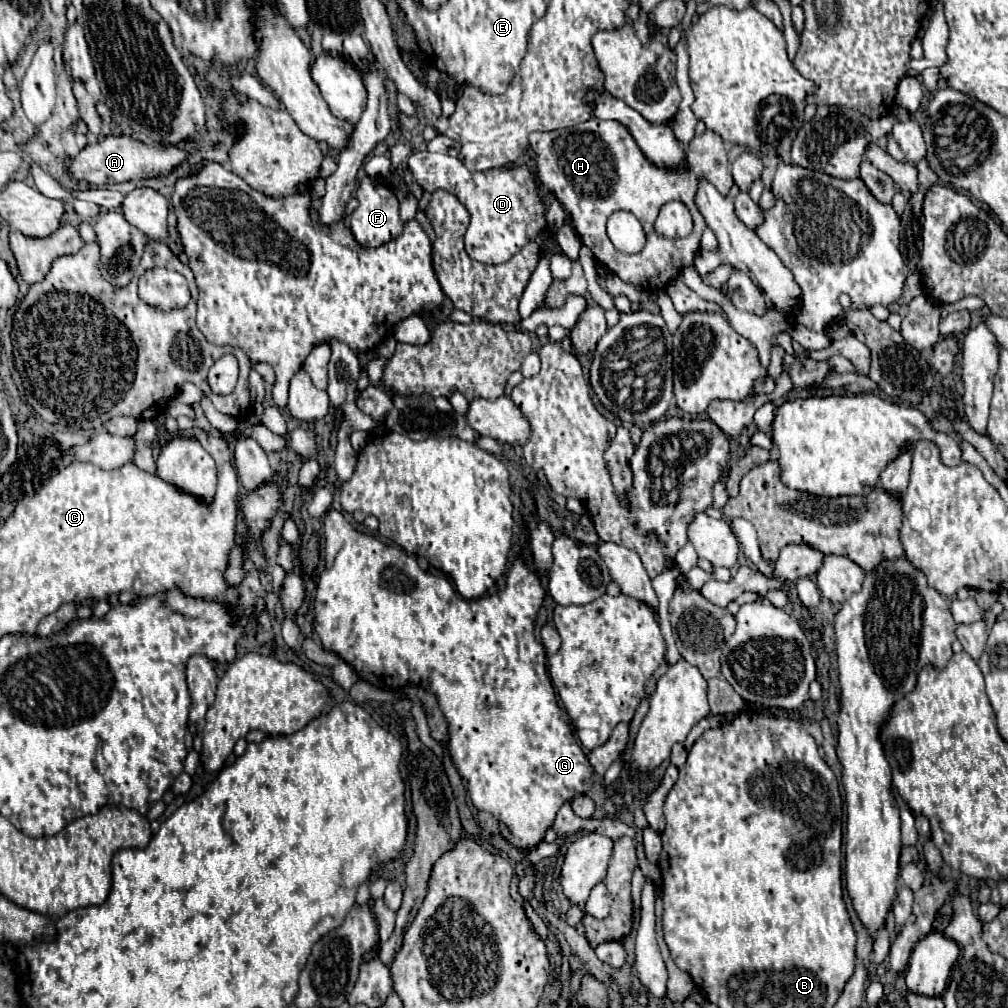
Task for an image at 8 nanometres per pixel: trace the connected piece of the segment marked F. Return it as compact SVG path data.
M362 177L356 191L356 199L358 199L358 207L350 215L350 229L362 247L380 247L382 243L388 243L390 239L402 233L404 225L398 217L398 199L388 187L376 185L368 177Z

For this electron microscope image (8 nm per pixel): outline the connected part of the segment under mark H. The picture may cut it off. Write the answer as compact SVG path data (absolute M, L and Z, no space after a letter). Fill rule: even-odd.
M590 117L586 123L570 129L532 133L530 147L536 153L540 183L546 185L556 195L560 205L570 211L574 229L578 231L582 243L594 253L596 261L616 273L622 281L646 291L668 287L684 267L694 265L694 257L700 251L700 237L706 229L706 221L694 203L698 183L706 179L722 195L728 195L734 185L722 137L714 131L706 131L690 141L684 153L684 163L678 169L650 163L622 123L600 121L596 117ZM668 201L682 201L694 217L694 231L686 239L664 239L654 231L654 219L658 217L660 207ZM614 211L634 213L634 217L642 223L646 231L646 245L640 253L622 253L608 239L606 221Z

